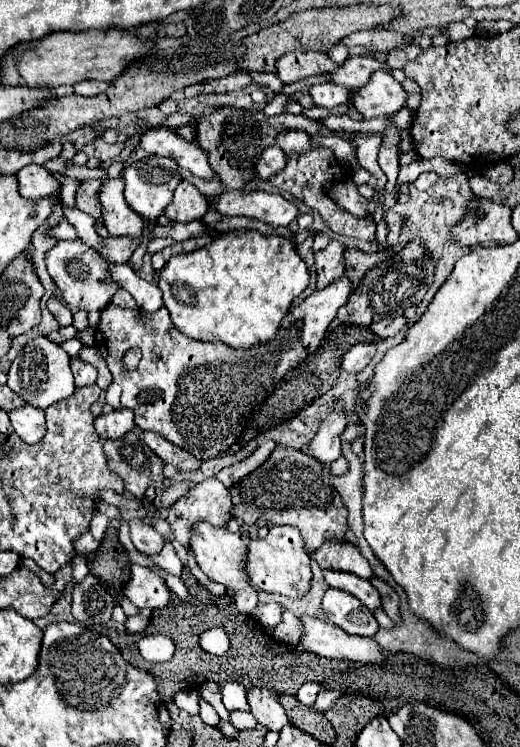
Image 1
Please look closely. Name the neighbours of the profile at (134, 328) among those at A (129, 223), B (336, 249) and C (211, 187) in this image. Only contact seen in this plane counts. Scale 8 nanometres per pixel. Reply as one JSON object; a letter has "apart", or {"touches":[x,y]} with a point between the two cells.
{"A":"apart","B":{"touches":[331,282]},"C":"apart"}

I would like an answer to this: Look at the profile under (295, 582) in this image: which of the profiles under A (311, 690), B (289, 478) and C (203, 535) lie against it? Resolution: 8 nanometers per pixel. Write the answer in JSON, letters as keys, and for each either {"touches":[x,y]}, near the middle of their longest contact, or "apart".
{"A":"apart","B":{"touches":[299,532]},"C":{"touches":[247,573]}}

